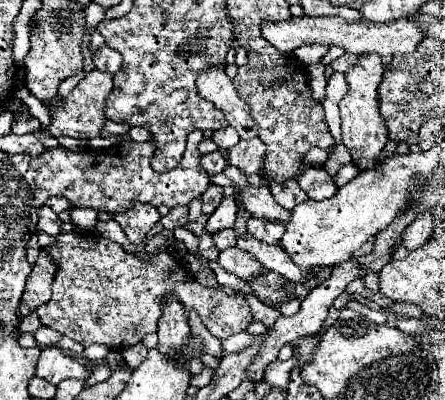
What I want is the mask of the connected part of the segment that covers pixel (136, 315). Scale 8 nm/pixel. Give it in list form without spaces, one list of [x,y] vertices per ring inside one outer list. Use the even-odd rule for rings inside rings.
[[[59,233],[57,235],[57,245],[45,249],[53,261],[57,263],[59,271],[53,281],[53,297],[49,303],[41,305],[37,309],[41,323],[51,327],[53,331],[59,331],[61,335],[71,337],[73,341],[83,343],[85,347],[93,343],[103,343],[113,349],[127,349],[135,343],[141,343],[147,333],[157,331],[157,321],[161,317],[161,299],[165,293],[173,293],[183,301],[185,311],[189,313],[195,309],[205,323],[205,327],[217,337],[225,339],[233,333],[245,331],[253,323],[253,315],[249,309],[249,303],[243,293],[227,295],[221,289],[211,289],[203,287],[201,283],[195,281],[195,277],[185,269],[185,263],[179,257],[173,257],[167,249],[155,253],[149,257],[149,261],[141,261],[137,255],[127,255],[125,249],[119,243],[113,243],[105,237],[99,235],[75,235],[75,233]]]

